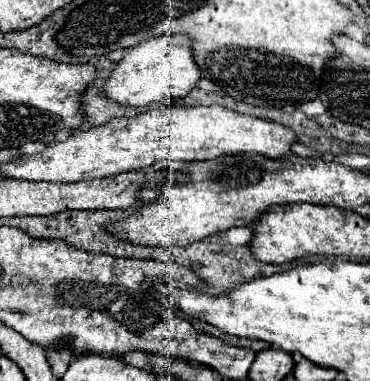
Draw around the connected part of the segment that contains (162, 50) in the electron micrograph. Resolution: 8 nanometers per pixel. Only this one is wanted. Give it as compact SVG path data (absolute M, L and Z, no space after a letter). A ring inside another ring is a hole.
M164 35L152 37L124 53L112 71L110 79L104 83L104 93L122 105L148 105L164 99L186 97L200 81L202 71L194 61L192 39L188 35Z

